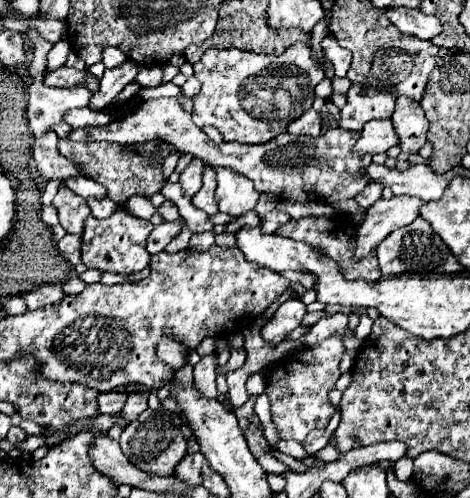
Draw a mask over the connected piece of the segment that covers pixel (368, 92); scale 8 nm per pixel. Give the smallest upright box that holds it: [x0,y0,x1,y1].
[339,84,395,132]

